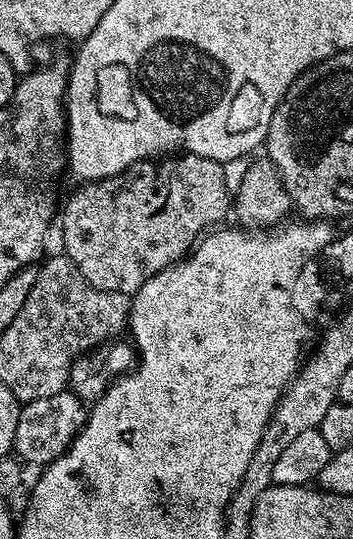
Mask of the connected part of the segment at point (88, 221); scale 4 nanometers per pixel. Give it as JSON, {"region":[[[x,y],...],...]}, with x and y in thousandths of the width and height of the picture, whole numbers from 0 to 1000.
{"region":[[[510,284],[442,301],[391,301],[317,330],[227,343],[227,353],[173,390],[176,462],[190,479],[218,490],[229,512],[241,512],[252,527],[297,542],[377,549],[425,516],[510,484],[578,434],[618,421],[629,414],[620,410],[649,397],[660,360],[649,345],[643,353],[643,323],[632,315],[640,315],[635,302],[606,301],[581,289]]]}

